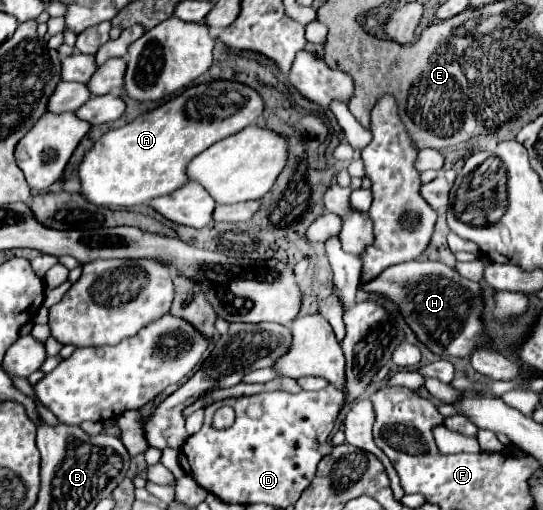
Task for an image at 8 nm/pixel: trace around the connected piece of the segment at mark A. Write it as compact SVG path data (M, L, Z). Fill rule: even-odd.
M214 79L188 87L160 107L136 117L124 127L104 133L84 155L78 175L82 195L110 209L130 209L154 197L168 195L188 183L188 163L228 135L252 125L264 111L262 95L246 83Z

